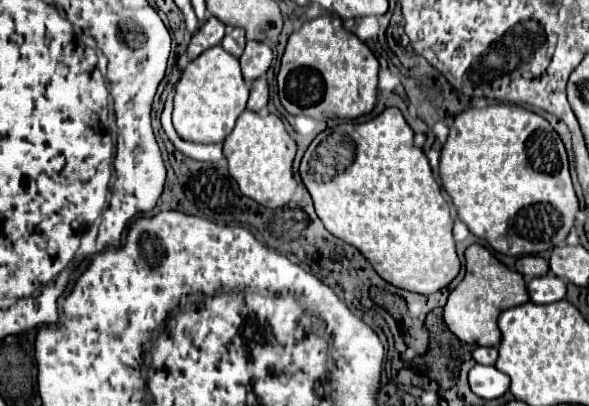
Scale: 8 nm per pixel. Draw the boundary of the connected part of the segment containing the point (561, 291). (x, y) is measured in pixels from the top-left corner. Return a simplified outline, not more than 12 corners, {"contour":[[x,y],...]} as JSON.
{"contour":[[548,272],[528,282],[534,304],[566,298],[566,282]]}

